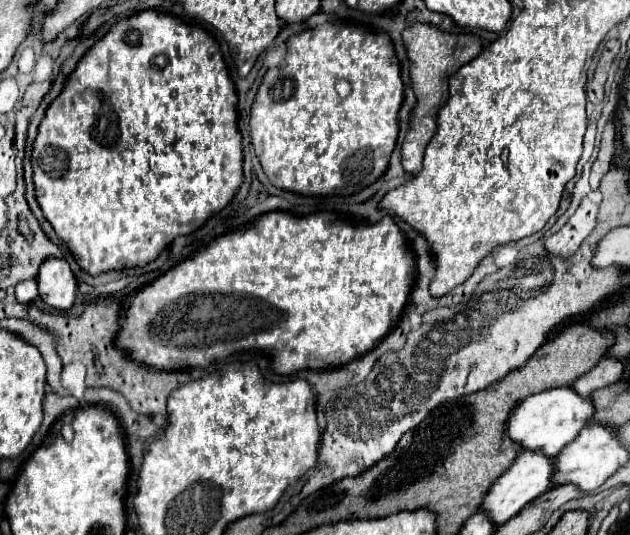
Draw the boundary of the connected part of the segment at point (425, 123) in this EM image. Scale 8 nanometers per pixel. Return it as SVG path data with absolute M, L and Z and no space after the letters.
M415 23L407 27L403 33L405 41L405 51L411 61L409 67L409 77L411 77L411 87L415 91L417 103L409 113L409 133L401 145L401 165L407 173L417 175L423 165L423 151L433 137L437 129L437 111L439 107L449 99L449 87L447 81L453 73L457 73L465 63L473 61L479 51L481 51L481 41L475 35L463 33L463 35L451 35L441 31L439 27L427 25L427 23Z

